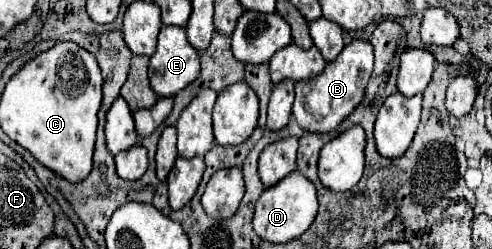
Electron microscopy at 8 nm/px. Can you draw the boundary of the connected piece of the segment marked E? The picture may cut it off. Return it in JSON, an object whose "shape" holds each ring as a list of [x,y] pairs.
{"shape":[[[162,26],[158,34],[158,48],[156,54],[150,58],[150,68],[148,68],[148,78],[152,90],[160,98],[170,98],[188,84],[192,84],[200,74],[200,56],[198,52],[188,44],[186,32],[180,26]]]}

